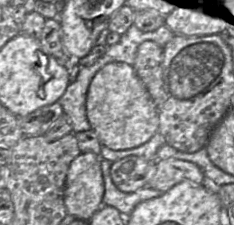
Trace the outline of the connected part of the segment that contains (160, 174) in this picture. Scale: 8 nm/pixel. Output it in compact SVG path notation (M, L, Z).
M156 159L156 172L148 181L147 186L161 192L166 192L183 180L197 184L205 183L202 170L194 163L177 159Z

